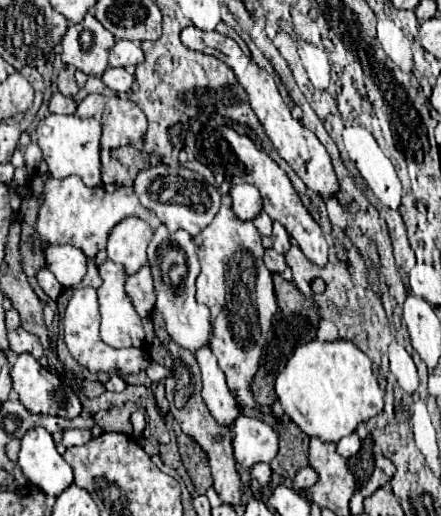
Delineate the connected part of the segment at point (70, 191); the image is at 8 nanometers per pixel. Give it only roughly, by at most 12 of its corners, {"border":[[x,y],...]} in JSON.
{"border":[[50,177],[30,245],[70,243],[88,259],[110,231],[140,217],[132,187],[112,193],[82,179]]}

